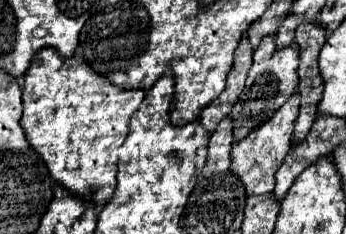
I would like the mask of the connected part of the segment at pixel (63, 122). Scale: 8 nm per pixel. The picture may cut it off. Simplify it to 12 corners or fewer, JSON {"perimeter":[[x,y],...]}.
{"perimeter":[[41,48],[21,128],[55,182],[95,204],[143,90]]}

